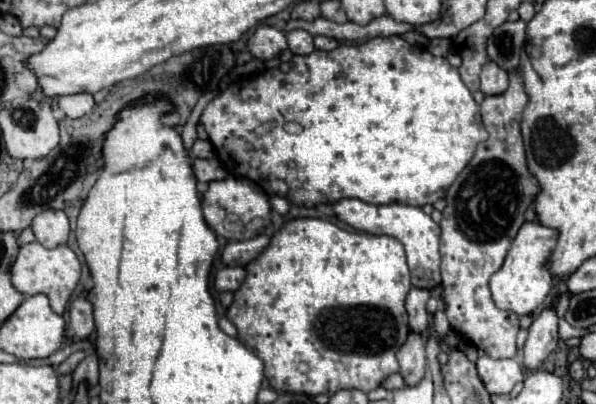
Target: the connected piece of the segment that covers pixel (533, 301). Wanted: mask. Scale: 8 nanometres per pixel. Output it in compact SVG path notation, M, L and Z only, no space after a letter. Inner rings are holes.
M525 222L521 226L519 234L513 240L513 246L507 252L503 266L489 280L491 296L499 310L509 310L517 316L525 316L543 304L545 296L551 292L553 286L553 276L545 270L545 262L555 244L557 244L555 230L541 226L539 222Z

